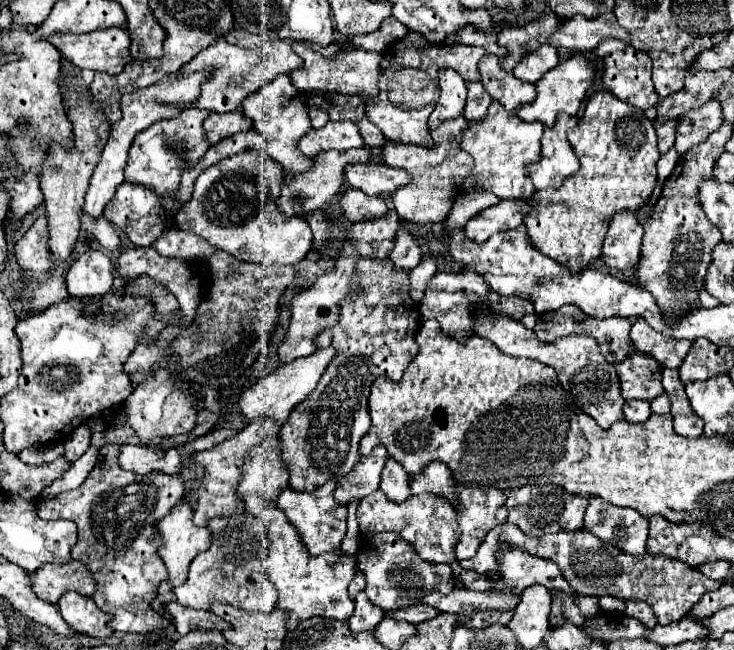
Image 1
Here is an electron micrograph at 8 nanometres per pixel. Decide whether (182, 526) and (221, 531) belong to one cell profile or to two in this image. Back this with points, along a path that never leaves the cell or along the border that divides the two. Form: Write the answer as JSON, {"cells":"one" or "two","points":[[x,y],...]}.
{"cells":"two","points":[[175,601],[176,595],[174,590],[188,579],[189,567],[194,558],[198,554],[210,549],[212,532],[210,532],[208,527]]}

